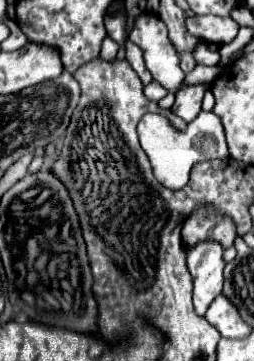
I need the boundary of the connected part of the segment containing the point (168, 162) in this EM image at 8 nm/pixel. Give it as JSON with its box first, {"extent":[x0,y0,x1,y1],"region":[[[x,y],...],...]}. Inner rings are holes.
{"extent":[137,112,229,190],"region":[[[200,112],[193,122],[188,123],[186,130],[179,134],[176,134],[167,118],[149,113],[140,120],[137,133],[141,148],[151,162],[155,178],[169,190],[179,190],[187,184],[189,170],[195,162],[229,156],[221,121],[213,112]]]}

